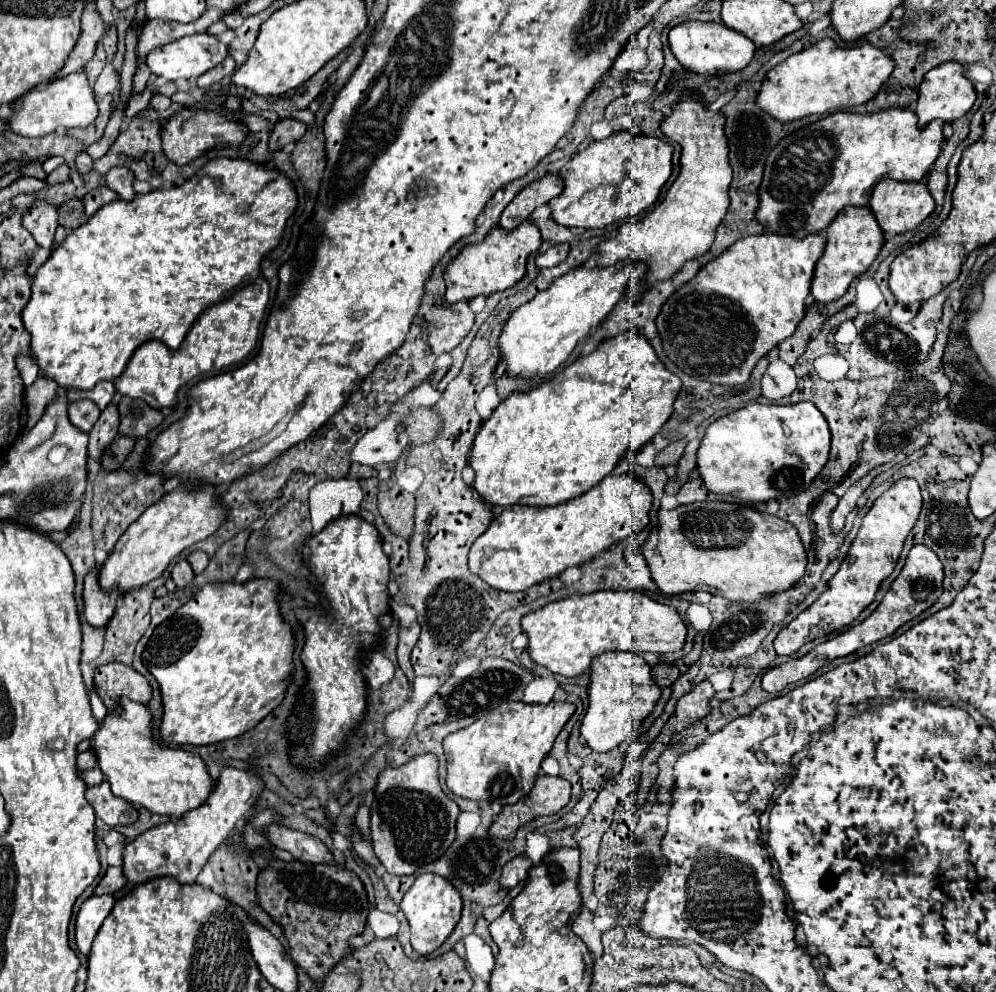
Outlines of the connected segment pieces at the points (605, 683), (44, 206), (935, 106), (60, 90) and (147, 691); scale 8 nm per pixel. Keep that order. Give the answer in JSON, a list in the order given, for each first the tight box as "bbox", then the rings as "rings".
[{"bbox":[580,652,662,752],"rings":[[[604,652],[590,668],[588,696],[590,704],[582,720],[580,736],[594,752],[610,752],[640,728],[640,724],[652,714],[662,692],[652,680],[650,666],[640,654]]]},{"bbox":[24,202,58,250],"rings":[[[36,202],[30,212],[24,214],[24,226],[34,236],[36,244],[44,250],[54,248],[54,232],[58,226],[58,212],[48,202]]]},{"bbox":[916,60,976,126],"rings":[[[950,60],[940,64],[938,68],[930,70],[926,74],[926,80],[922,82],[922,88],[918,88],[918,104],[916,104],[916,116],[918,116],[918,126],[926,126],[932,120],[940,118],[944,122],[954,122],[962,118],[976,102],[976,90],[972,82],[964,76],[964,64]]]},{"bbox":[8,70,98,138],"rings":[[[80,70],[62,80],[52,80],[46,86],[28,92],[22,98],[22,104],[16,106],[12,118],[8,120],[8,126],[20,136],[38,138],[38,136],[46,136],[58,130],[86,128],[96,120],[96,116],[98,116],[98,106],[94,100],[94,88],[90,86],[86,72]]]},{"bbox":[94,664,152,712],"rings":[[[124,664],[98,666],[94,670],[94,686],[104,700],[108,712],[116,712],[120,698],[130,698],[142,704],[152,700],[152,688],[144,676]]]}]

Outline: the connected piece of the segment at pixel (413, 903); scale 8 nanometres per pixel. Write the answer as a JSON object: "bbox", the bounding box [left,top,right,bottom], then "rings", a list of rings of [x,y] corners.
{"bbox":[400,874,462,956],"rings":[[[420,874],[416,882],[410,886],[410,890],[404,894],[400,908],[410,922],[412,948],[418,954],[426,956],[436,948],[440,948],[442,942],[452,934],[456,922],[460,920],[462,902],[460,902],[460,892],[446,878],[438,874]]]}

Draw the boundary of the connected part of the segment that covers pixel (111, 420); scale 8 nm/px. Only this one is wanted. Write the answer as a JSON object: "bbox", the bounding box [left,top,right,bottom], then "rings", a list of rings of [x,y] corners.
{"bbox":[88,404,120,462],"rings":[[[110,404],[102,412],[102,416],[94,424],[94,428],[90,430],[90,442],[88,442],[88,456],[90,458],[94,458],[96,462],[102,462],[104,452],[110,448],[110,444],[118,436],[118,424],[120,424],[120,414],[118,414],[116,406]]]}

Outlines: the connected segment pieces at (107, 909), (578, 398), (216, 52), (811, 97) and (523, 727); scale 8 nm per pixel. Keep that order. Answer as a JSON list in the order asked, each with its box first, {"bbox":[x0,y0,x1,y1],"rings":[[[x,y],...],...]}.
[{"bbox":[76,894,116,956],"rings":[[[108,894],[108,896],[90,896],[80,906],[80,912],[76,918],[76,944],[82,954],[86,956],[90,954],[92,940],[98,934],[104,918],[112,912],[114,904],[116,904],[116,898]]]},{"bbox":[468,332,680,506],"rings":[[[624,332],[606,338],[594,352],[578,358],[536,388],[512,392],[498,404],[482,424],[470,452],[468,462],[476,472],[474,490],[494,506],[556,506],[582,496],[600,484],[628,450],[638,452],[660,432],[674,412],[680,388],[680,378],[664,368],[646,336]]]},{"bbox":[148,34,228,82],"rings":[[[192,34],[192,36],[184,36],[182,40],[176,40],[174,44],[166,44],[162,48],[156,48],[154,52],[148,54],[148,68],[152,74],[162,76],[170,82],[176,82],[180,78],[198,78],[202,74],[206,74],[208,70],[212,70],[214,66],[222,64],[224,58],[228,56],[228,44],[220,42],[216,36],[212,34]]]},{"bbox":[756,38,894,122],"rings":[[[822,38],[772,68],[762,82],[756,104],[782,122],[800,120],[810,114],[824,114],[828,110],[836,112],[872,100],[892,72],[894,58],[870,42],[840,46],[832,38]]]},{"bbox":[444,702,576,806],"rings":[[[504,702],[468,728],[448,734],[444,738],[448,788],[456,796],[470,800],[498,802],[502,806],[516,804],[532,790],[544,756],[552,750],[556,736],[570,720],[574,710],[576,706],[568,702]]]}]

